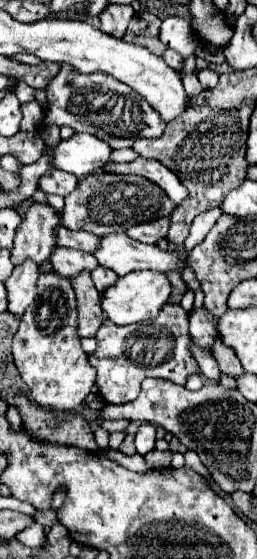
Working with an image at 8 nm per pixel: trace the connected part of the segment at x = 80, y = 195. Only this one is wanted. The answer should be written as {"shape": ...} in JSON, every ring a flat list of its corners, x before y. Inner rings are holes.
{"shape":[[95,172,85,176,77,184,75,192,65,196,61,224,71,230,87,230,97,236,105,236,113,232,127,232,131,226,157,220,159,216,169,216,173,210,175,206,167,200,167,194,143,176]]}

